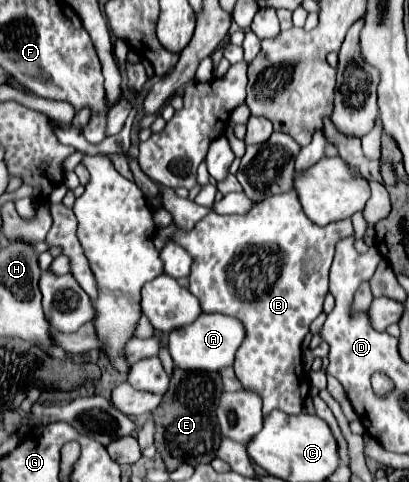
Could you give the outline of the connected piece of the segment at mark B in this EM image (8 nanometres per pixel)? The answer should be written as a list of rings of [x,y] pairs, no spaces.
[[[291,189],[255,203],[245,215],[209,213],[189,231],[179,229],[177,225],[169,225],[159,229],[155,235],[153,243],[157,249],[163,249],[165,241],[173,239],[193,257],[189,291],[199,299],[203,311],[231,315],[245,325],[247,337],[235,355],[233,369],[241,385],[263,399],[263,415],[269,415],[273,409],[297,415],[303,409],[303,401],[309,395],[309,381],[303,371],[301,341],[309,333],[311,321],[323,311],[323,299],[329,291],[329,267],[335,255],[335,245],[353,233],[351,219],[341,219],[325,227],[309,221],[301,209],[295,189]]]

